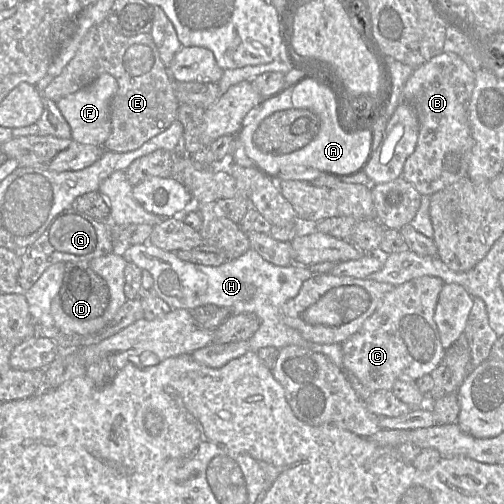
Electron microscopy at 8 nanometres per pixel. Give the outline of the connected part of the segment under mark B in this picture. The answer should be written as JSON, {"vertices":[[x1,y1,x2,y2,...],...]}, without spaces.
{"vertices":[[443,52,413,70,403,88,403,102,411,104,417,113,420,129,414,152,404,164,402,177,422,195,430,197,464,177,468,168,474,139,469,123,469,103,475,87,475,72,453,52]]}

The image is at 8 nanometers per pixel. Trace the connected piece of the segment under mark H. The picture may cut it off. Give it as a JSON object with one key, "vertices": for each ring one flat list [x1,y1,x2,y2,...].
{"vertices":[[149,242,132,245,122,250,126,262,147,270,153,277,152,291,171,309,193,310,204,305,228,308,230,315,253,313,260,322,258,330,248,340,249,351,258,352,265,347,278,350,289,345,306,344,300,333,288,327,282,320,283,305,294,298,302,284,312,276,306,266,292,263,281,267,264,260,250,248,240,257,219,266,205,266,183,261,175,252,165,251]]}

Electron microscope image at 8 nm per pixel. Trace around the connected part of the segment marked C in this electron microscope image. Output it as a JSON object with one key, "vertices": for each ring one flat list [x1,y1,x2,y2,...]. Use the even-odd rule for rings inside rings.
{"vertices":[[422,276,414,278,408,282,405,282,399,286,394,287,393,290,391,290,384,296,383,300,381,301,375,312,363,322,362,326,355,334,350,336,342,344,341,367,348,376,349,380,351,378,355,378,371,391,392,390,393,385,397,380,416,381,422,376,432,373,432,371,440,364,446,352,446,350,443,348,441,344,438,328,434,320,434,312,436,309,436,304,443,285,444,282,442,281,441,278,434,276]]}

